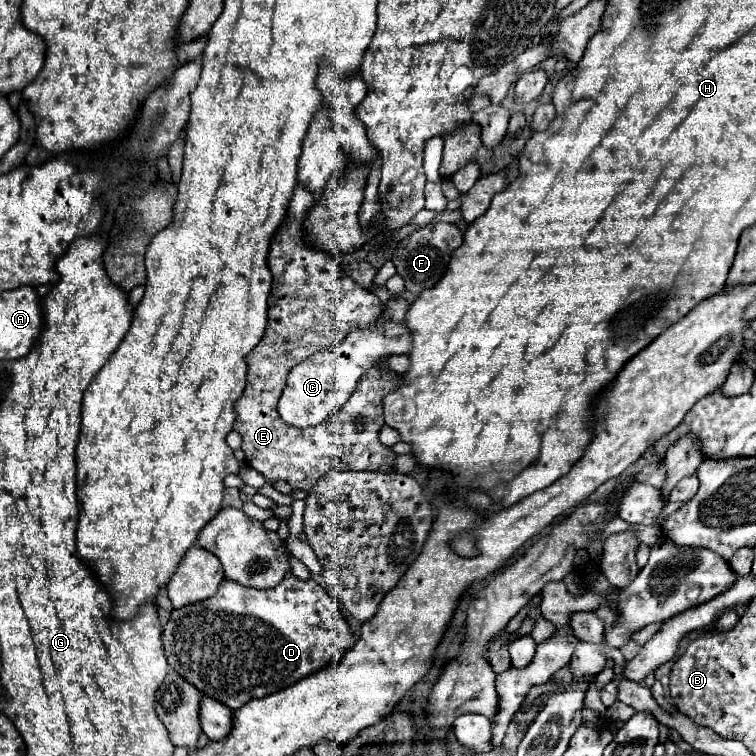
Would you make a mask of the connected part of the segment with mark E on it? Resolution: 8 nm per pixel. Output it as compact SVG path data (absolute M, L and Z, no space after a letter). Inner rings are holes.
M295 186L295 194L289 202L287 208L287 216L283 218L281 226L277 228L277 232L271 238L271 246L269 246L269 254L267 254L267 266L273 274L273 284L271 284L271 296L269 296L269 310L267 310L267 328L263 338L259 340L259 344L247 354L247 386L245 392L241 394L241 398L235 402L235 424L233 430L241 434L243 438L243 452L245 452L245 460L251 468L255 468L257 472L261 472L265 478L269 480L287 480L293 490L305 490L309 492L311 486L329 470L371 470L371 472L393 472L393 462L395 462L395 454L383 446L379 442L379 430L385 424L383 422L383 412L379 406L379 398L375 398L375 404L371 400L371 396L381 396L381 404L383 404L383 396L387 396L387 392L395 390L399 384L399 376L391 370L381 370L377 366L367 370L367 388L357 388L359 392L353 396L359 396L359 406L351 404L345 406L339 414L345 412L345 416L337 416L327 420L327 424L317 424L315 428L295 428L285 424L279 418L277 412L277 402L279 396L287 384L287 374L291 372L291 368L295 364L299 364L301 360L307 360L311 354L315 354L321 348L327 348L329 344L339 344L351 330L355 328L365 328L369 324L375 324L375 320L379 318L379 314L383 312L383 304L381 300L371 292L361 288L355 280L351 280L337 264L337 260L327 254L327 252L317 252L315 248L309 248L303 238L301 238L301 230L303 228L303 218L307 216L307 212L311 210L315 202L315 196L311 192L307 192L303 186ZM357 412L363 418L365 428L357 430Z

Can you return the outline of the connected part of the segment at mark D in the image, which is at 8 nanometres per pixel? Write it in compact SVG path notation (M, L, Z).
M291 572L271 590L247 588L225 578L215 596L173 610L161 638L169 666L197 690L231 710L241 708L253 698L279 692L329 664L337 664L343 652L355 646L355 636L341 616L337 602L315 580L301 580Z

